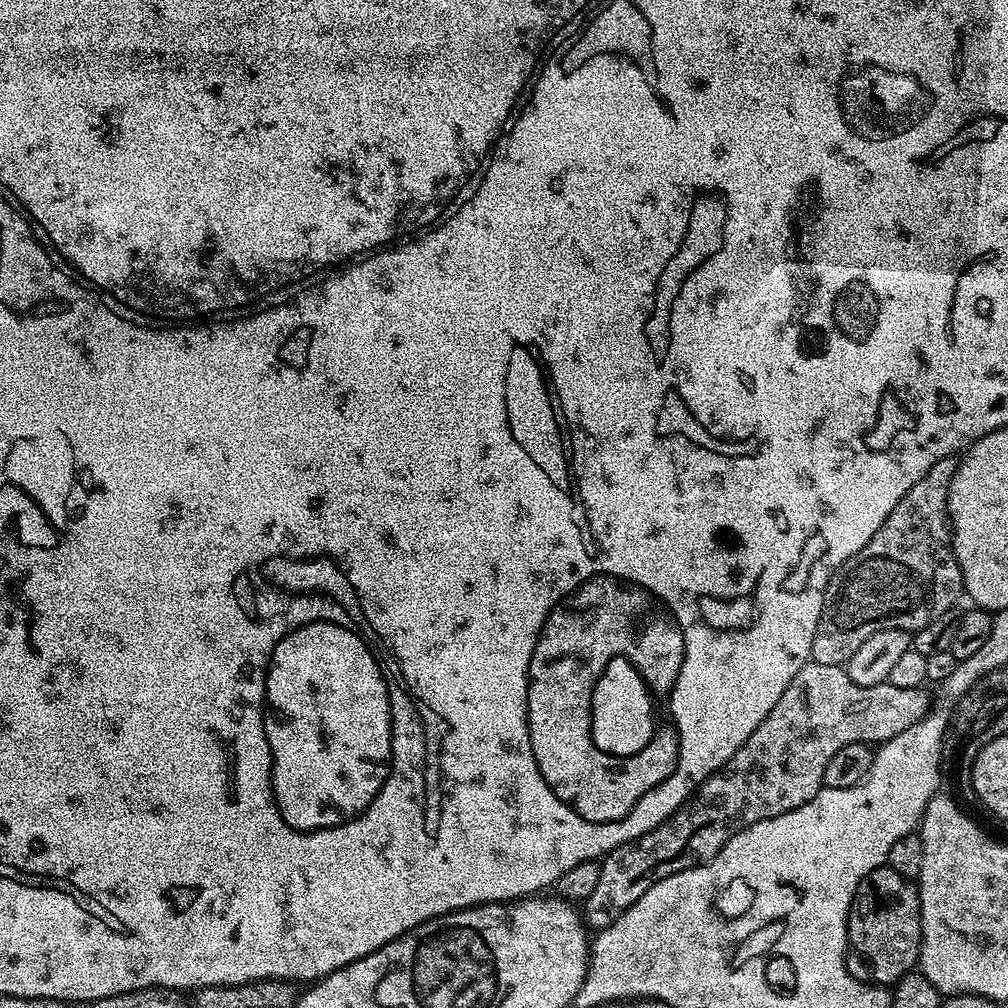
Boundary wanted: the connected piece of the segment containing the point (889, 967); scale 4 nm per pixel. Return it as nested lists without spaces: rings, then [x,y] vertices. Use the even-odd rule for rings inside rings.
[[[885,866],[883,868],[874,869],[874,871],[872,871],[871,874],[869,874],[869,876],[867,876],[867,878],[858,886],[858,890],[852,899],[850,914],[848,915],[848,943],[853,953],[860,955],[862,959],[868,962],[868,965],[872,970],[871,979],[881,986],[897,984],[907,972],[913,971],[913,969],[917,967],[920,959],[920,893],[917,885],[913,883],[909,877],[898,874],[890,867]]]

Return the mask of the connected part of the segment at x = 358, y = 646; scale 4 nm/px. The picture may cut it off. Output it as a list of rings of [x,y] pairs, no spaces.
[[[315,625],[302,626],[288,632],[278,641],[272,651],[272,660],[268,663],[268,677],[264,683],[264,729],[268,745],[272,751],[272,795],[276,797],[276,807],[280,816],[290,827],[299,832],[317,832],[320,828],[333,828],[353,820],[374,802],[378,790],[384,785],[390,771],[392,758],[392,711],[388,701],[388,684],[380,671],[376,653],[372,651],[367,640],[359,632],[342,626]]]

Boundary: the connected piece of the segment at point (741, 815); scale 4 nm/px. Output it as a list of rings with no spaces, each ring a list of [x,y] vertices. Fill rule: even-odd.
[[[815,662],[804,664],[802,670],[798,670],[798,674],[794,674],[794,682],[790,682],[790,686],[786,686],[786,694],[782,694],[782,698],[778,698],[774,710],[770,710],[770,714],[766,714],[766,718],[760,723],[758,730],[754,730],[754,734],[750,734],[750,738],[746,738],[746,742],[742,742],[742,746],[738,751],[713,776],[706,778],[700,783],[700,787],[696,789],[694,795],[669,820],[662,822],[654,830],[642,834],[638,839],[632,840],[629,844],[618,846],[599,861],[600,873],[598,874],[598,886],[594,886],[594,894],[590,894],[590,898],[583,901],[582,904],[582,916],[586,921],[587,927],[592,930],[603,930],[610,927],[613,920],[621,912],[625,912],[631,904],[638,902],[638,898],[642,898],[642,894],[646,894],[646,890],[650,890],[650,886],[654,886],[654,882],[658,882],[662,878],[670,878],[670,874],[678,874],[682,870],[692,868],[696,864],[707,862],[710,858],[714,858],[718,854],[718,850],[722,850],[722,846],[726,846],[726,842],[730,838],[734,838],[734,834],[738,834],[746,826],[754,826],[754,822],[769,820],[778,814],[786,814],[790,810],[794,810],[798,806],[810,802],[819,794],[821,788],[824,787],[826,766],[835,752],[842,750],[842,746],[850,746],[850,742],[876,746],[883,741],[894,738],[898,734],[902,734],[902,730],[910,730],[910,726],[914,726],[930,711],[930,703],[928,704],[926,693],[927,691],[924,688],[903,688],[902,686],[894,686],[889,683],[882,683],[878,686],[858,686],[858,682],[850,682],[850,674],[847,667],[826,666],[825,664]]]

